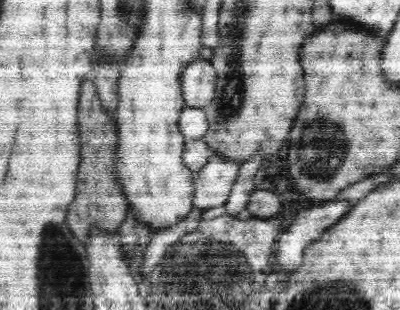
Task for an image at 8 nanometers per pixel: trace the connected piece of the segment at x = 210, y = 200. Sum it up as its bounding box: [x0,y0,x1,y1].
[193,155,240,213]

